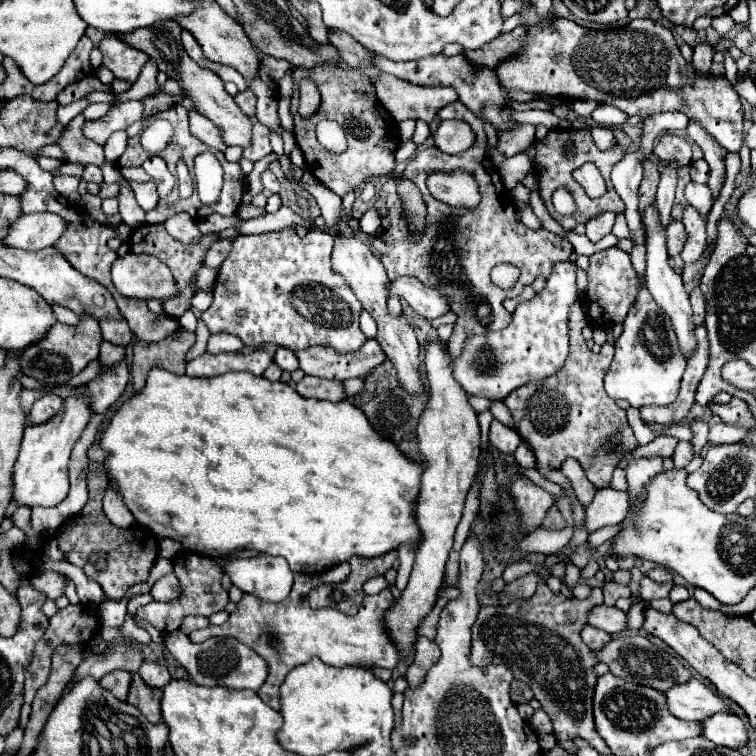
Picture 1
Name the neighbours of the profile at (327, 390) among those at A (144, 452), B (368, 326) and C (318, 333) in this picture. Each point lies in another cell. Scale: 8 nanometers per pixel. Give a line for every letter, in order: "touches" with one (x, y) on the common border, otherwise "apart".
A: touches (315, 398)
B: apart
C: apart

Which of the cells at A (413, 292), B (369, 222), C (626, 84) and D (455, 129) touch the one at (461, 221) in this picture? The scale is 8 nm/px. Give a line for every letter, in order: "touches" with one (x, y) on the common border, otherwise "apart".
A: touches (426, 285)
B: touches (379, 219)
C: apart
D: touches (450, 153)

